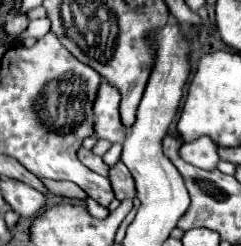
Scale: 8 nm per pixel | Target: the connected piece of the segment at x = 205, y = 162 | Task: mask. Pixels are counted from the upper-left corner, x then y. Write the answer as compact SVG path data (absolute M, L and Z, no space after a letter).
M201 136L193 142L183 142L179 152L181 152L183 160L187 160L189 164L203 168L203 170L213 170L219 162L217 144L213 140L209 140L209 136Z

